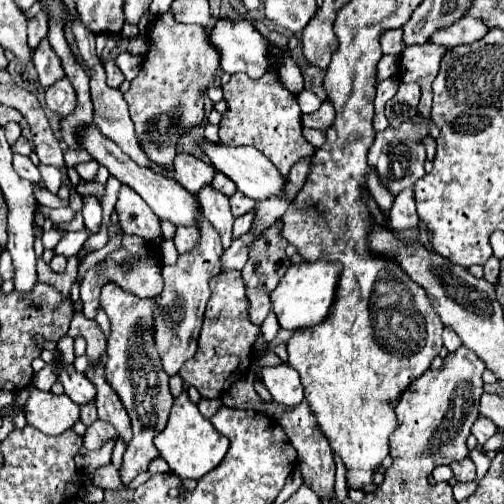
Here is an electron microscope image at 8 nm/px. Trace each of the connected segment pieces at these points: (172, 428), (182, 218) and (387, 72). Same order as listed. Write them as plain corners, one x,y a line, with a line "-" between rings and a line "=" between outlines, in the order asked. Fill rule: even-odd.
183,391
171,407
167,427
155,437
155,447
159,449
161,457
169,463
171,471
175,471
181,479
201,479
205,473
209,473
223,461
229,449
229,439
223,437
213,427
213,423
199,413
197,405
189,401
187,391
=
95,125
87,127
87,131
83,131
83,149
87,149
99,165
105,165
113,177
117,177
121,183
133,187
133,189
145,199
145,203
153,209
153,213
155,213
161,221
171,221
173,225
183,225
183,227
199,227
197,217
201,215
201,213
199,213
199,211
201,211
201,205
199,205
197,193
187,191
177,179
159,175
159,173
155,173
151,167
141,167
141,165
137,165
137,163
135,163
133,159
129,159
111,139
107,139
105,135
101,135
=
383,55
381,57
381,61
377,65
377,83
389,79
397,71
397,61
399,61
397,55
395,57
393,55

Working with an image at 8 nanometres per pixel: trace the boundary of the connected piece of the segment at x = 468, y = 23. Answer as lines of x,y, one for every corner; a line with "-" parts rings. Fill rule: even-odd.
463,17
459,21
455,21
449,27
441,27
437,29
427,43
435,43
435,45
443,45
443,47
455,47
455,45
467,45
473,43
477,39
481,39
487,33
487,27
483,27
483,23
479,23
479,19
471,19
471,17

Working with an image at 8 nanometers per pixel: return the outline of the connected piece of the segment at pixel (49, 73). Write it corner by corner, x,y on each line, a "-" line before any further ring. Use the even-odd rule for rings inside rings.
45,37
39,47
35,49
35,55
33,55
33,65
39,73
39,83
41,87
47,87
51,83
55,83
57,79
61,79
65,73
63,73
63,67
61,67
61,61
59,57
55,55
49,39

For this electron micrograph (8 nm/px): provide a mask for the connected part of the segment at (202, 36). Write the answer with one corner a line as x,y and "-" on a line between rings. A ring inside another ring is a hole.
171,9
155,19
147,41
149,49
143,57
141,71
131,81
131,87
123,97
129,103
139,143
149,161
159,167
173,169
181,135
201,125
205,119
203,99
207,87
215,81
217,71
221,69
221,55
203,25
177,23

